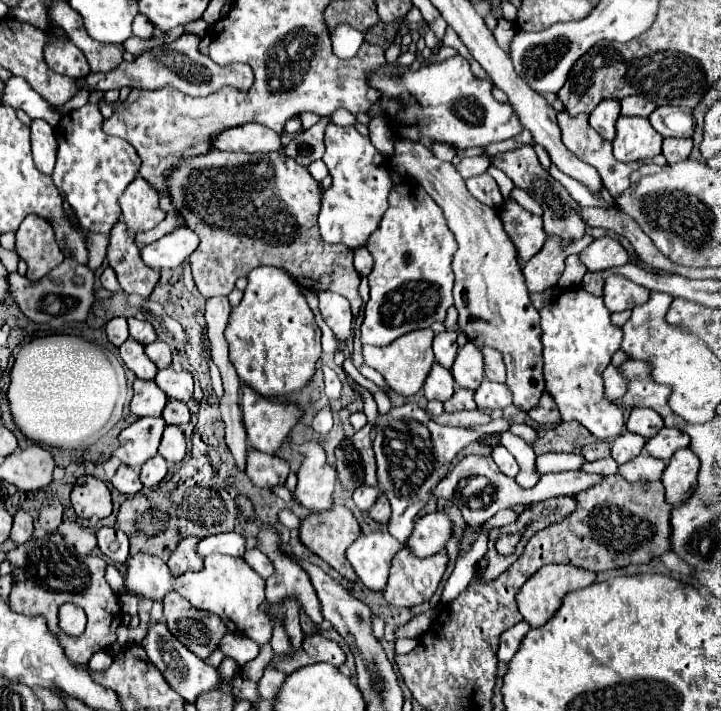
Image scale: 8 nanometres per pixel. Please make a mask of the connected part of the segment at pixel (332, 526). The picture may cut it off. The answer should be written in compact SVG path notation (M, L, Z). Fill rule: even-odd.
M334 505L328 511L320 511L320 513L310 513L302 525L300 525L300 541L312 551L316 553L320 559L324 559L330 567L334 567L344 579L348 581L356 581L356 573L352 569L352 565L346 559L346 549L358 539L360 535L360 525L354 519L352 511L342 507L342 505Z

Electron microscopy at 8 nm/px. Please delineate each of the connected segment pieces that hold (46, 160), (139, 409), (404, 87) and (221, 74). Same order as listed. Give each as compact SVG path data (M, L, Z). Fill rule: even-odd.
M32 121L30 125L31 151L36 167L50 175L56 161L58 142L55 131L46 121Z
M136 379L134 381L134 397L130 403L130 411L138 417L162 417L162 409L166 405L166 393L154 385L154 381Z
M454 55L454 57L450 57L450 59L442 61L442 63L422 67L422 69L418 69L414 73L406 67L402 71L402 79L396 77L398 69L394 65L384 69L382 75L372 75L370 77L370 85L380 89L384 97L398 97L406 105L406 109L398 115L398 119L394 119L390 123L394 135L424 143L426 147L430 147L432 141L442 141L442 143L450 143L456 149L466 149L466 147L486 147L488 143L498 143L498 141L512 139L524 129L518 115L516 115L516 111L514 111L514 107L510 103L496 101L492 97L492 93L490 93L488 81L476 79L472 75L472 71L468 69L468 63L466 63L466 67L462 67L462 63L466 63L466 61L462 61L460 55Z
M184 33L176 41L158 45L154 49L148 49L136 55L134 61L122 61L116 69L106 71L106 73L90 73L78 83L84 85L88 91L98 91L98 89L108 91L108 89L124 89L124 87L154 91L154 89L162 89L170 85L192 97L208 97L220 91L222 87L234 87L238 91L248 91L252 87L252 81L254 81L254 75L252 75L252 69L248 69L248 65L236 63L236 65L220 67L208 55L202 55L198 51L196 35Z

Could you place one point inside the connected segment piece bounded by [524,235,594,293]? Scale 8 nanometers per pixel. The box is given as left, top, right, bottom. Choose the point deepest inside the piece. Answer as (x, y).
(544, 269)

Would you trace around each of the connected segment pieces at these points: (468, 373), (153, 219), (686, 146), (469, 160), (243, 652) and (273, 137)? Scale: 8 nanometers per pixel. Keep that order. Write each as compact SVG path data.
M468 341L464 347L460 347L452 369L456 369L456 371L452 371L452 375L456 373L454 381L458 387L476 391L484 379L484 355L482 355L482 351L472 341Z
M140 175L126 187L120 197L122 207L122 221L128 225L130 233L148 231L164 221L164 213L158 207L158 193L148 185L146 179Z
M664 139L662 143L662 155L666 157L668 163L678 163L682 159L686 159L692 151L692 139Z
M478 155L478 157L464 157L460 163L458 163L458 173L468 179L472 175L478 175L478 173L484 173L486 167L490 165L490 157L488 155Z
M228 632L220 641L220 651L226 657L232 657L234 661L238 661L238 665L244 667L248 661L256 659L260 649L254 641L248 641L248 637L240 637L240 635Z
M246 123L216 133L212 137L212 147L236 153L270 153L278 151L282 145L280 135L276 131L258 123Z

